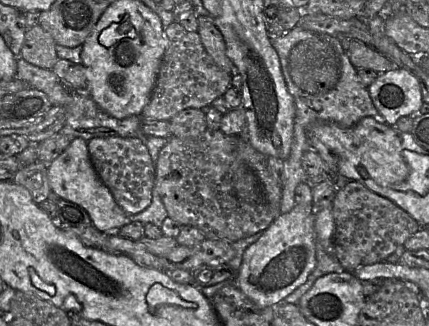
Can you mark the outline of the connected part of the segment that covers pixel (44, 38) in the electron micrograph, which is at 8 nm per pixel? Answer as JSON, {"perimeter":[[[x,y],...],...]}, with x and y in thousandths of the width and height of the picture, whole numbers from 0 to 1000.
{"perimeter":[[[91,74],[68,83],[47,172],[58,187],[100,212],[121,215],[135,187],[131,126]]]}

